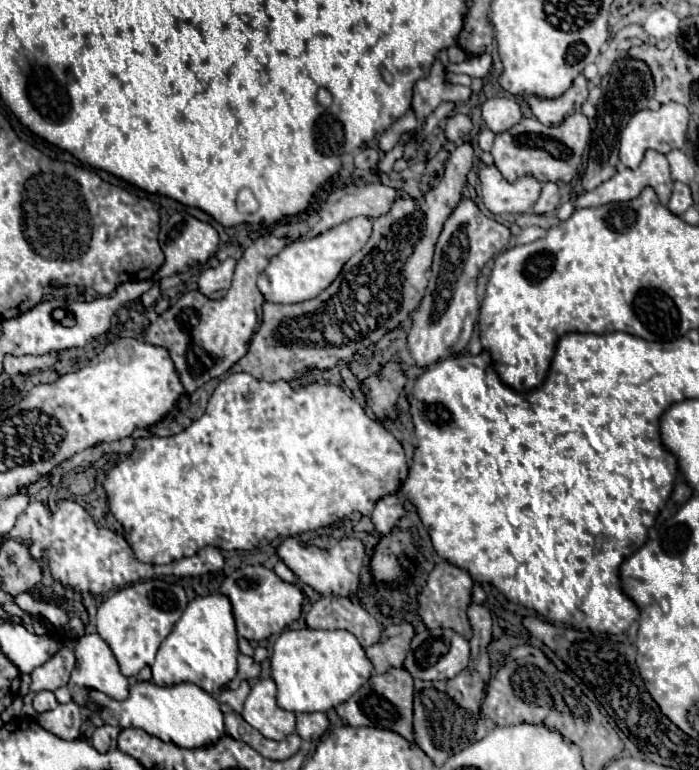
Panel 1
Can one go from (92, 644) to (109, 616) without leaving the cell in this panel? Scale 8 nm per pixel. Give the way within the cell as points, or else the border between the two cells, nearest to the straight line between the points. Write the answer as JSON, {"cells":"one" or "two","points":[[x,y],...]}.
{"cells":"two","points":[[97,633],[113,651],[121,673],[131,679]]}

